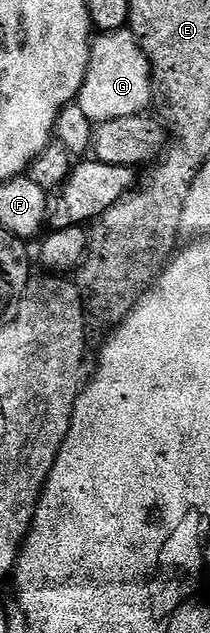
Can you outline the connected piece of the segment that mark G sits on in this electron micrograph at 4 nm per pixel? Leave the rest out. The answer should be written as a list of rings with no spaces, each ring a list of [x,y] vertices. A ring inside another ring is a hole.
[[[128,31],[101,33],[89,46],[87,75],[79,91],[76,105],[87,115],[94,126],[123,116],[140,117],[145,108],[155,101],[153,70],[145,52],[137,46],[137,40]]]

